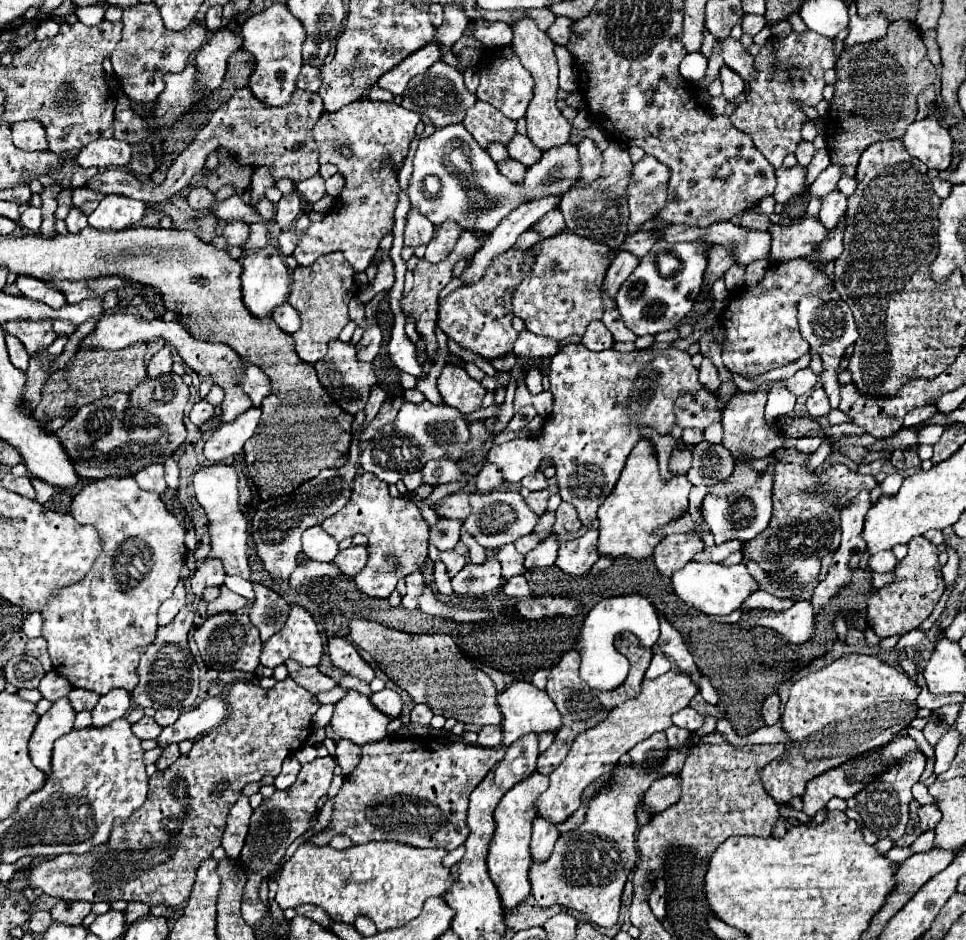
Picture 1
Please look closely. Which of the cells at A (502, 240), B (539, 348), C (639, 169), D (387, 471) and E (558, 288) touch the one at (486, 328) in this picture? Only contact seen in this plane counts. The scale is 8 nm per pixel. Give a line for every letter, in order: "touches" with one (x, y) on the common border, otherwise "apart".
A: touches (488, 265)
B: touches (515, 342)
C: apart
D: apart
E: touches (523, 280)

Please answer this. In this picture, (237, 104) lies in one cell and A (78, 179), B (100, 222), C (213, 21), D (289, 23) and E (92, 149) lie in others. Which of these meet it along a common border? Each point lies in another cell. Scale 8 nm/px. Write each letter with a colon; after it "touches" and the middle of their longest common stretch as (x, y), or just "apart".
A: touches (90, 179)
B: touches (127, 196)
C: apart
D: touches (266, 104)
E: touches (117, 167)

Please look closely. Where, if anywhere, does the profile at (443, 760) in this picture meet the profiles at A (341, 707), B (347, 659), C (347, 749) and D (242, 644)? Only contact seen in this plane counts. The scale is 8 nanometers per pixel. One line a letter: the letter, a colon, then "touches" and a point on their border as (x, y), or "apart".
A: touches (375, 740)
B: apart
C: touches (356, 763)
D: apart

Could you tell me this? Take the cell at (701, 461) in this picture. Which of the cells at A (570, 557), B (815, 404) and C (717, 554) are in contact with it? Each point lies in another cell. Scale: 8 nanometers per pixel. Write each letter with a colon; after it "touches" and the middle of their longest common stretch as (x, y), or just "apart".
A: apart
B: apart
C: apart

